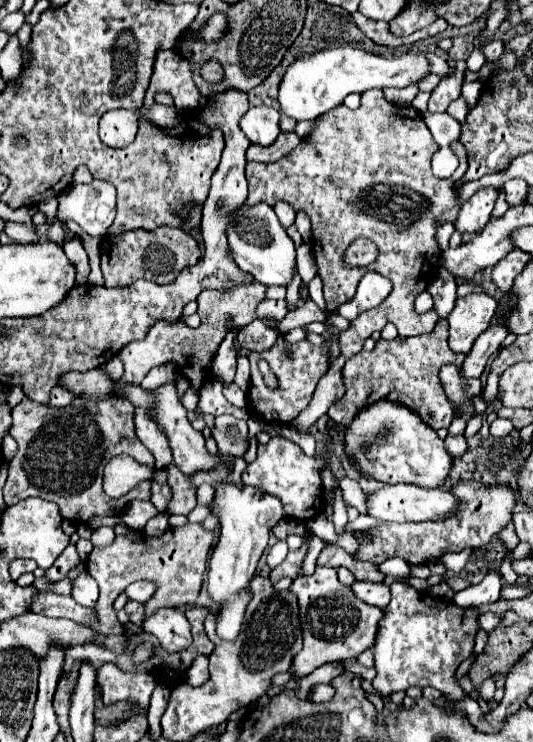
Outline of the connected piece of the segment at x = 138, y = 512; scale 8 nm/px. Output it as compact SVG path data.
M136 499L127 505L121 517L130 528L142 530L147 521L157 514L158 510L149 500Z

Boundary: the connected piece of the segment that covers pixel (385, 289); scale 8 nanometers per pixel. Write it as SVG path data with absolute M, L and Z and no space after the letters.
M367 271L359 282L355 298L341 304L337 312L351 321L361 312L377 307L392 290L389 279L374 271Z

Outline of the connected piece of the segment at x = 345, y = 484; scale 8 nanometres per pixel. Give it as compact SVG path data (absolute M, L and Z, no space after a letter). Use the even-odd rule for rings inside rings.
M343 478L341 480L341 490L343 490L345 504L355 506L359 510L359 514L367 514L367 494L359 488L357 482L353 482L351 478Z

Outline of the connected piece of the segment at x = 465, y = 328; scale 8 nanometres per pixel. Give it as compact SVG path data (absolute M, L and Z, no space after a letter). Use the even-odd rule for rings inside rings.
M485 290L473 292L465 298L457 298L455 308L447 316L449 322L449 348L453 352L467 354L473 342L489 326L497 302Z

